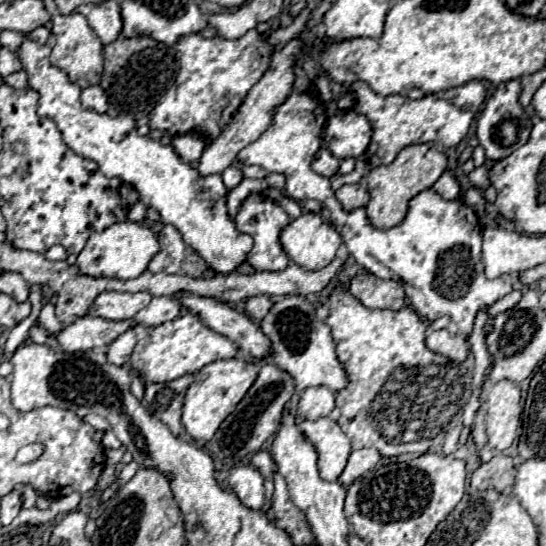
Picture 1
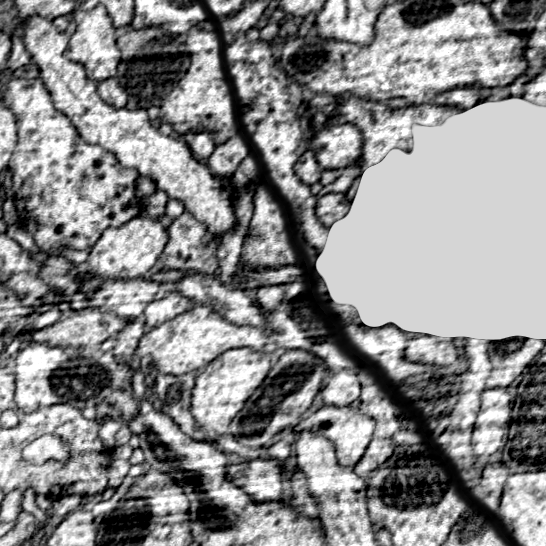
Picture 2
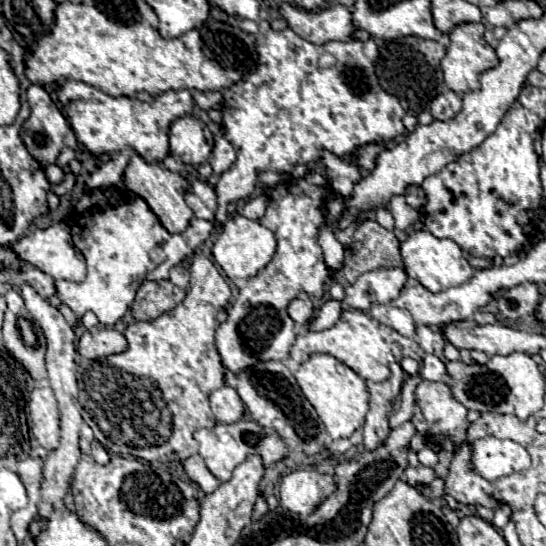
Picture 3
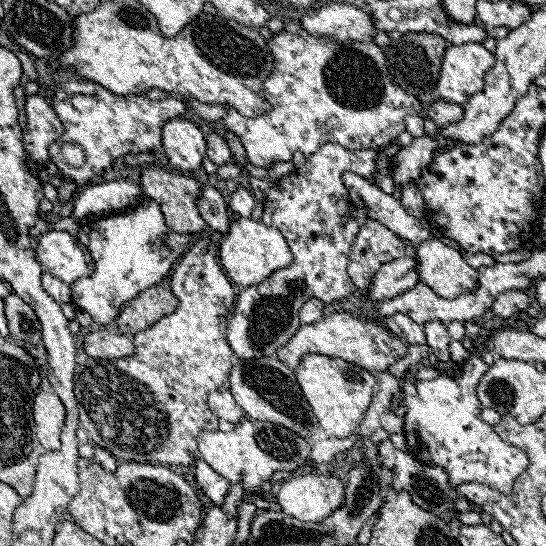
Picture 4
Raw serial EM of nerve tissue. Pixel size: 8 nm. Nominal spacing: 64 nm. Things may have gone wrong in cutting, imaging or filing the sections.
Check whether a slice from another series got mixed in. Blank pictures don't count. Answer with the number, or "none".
none

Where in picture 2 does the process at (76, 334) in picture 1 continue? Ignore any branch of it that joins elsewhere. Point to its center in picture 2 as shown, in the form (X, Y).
(91, 328)

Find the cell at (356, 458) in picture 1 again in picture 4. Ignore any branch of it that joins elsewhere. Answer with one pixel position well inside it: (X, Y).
(214, 487)

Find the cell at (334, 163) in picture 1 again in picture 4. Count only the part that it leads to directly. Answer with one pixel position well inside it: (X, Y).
(218, 151)

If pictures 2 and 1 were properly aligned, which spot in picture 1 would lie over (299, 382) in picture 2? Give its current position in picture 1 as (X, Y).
(277, 395)

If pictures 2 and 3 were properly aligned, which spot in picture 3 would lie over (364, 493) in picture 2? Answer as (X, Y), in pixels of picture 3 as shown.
(203, 505)

